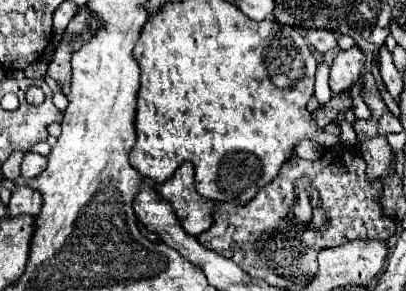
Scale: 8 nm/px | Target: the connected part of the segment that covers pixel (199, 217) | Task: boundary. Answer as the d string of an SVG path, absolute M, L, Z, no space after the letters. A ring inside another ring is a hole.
M184 163L176 169L174 177L164 185L158 185L156 191L172 203L180 225L188 235L200 235L202 231L212 227L212 211L216 209L214 201L200 197L194 189L194 167L192 163Z

